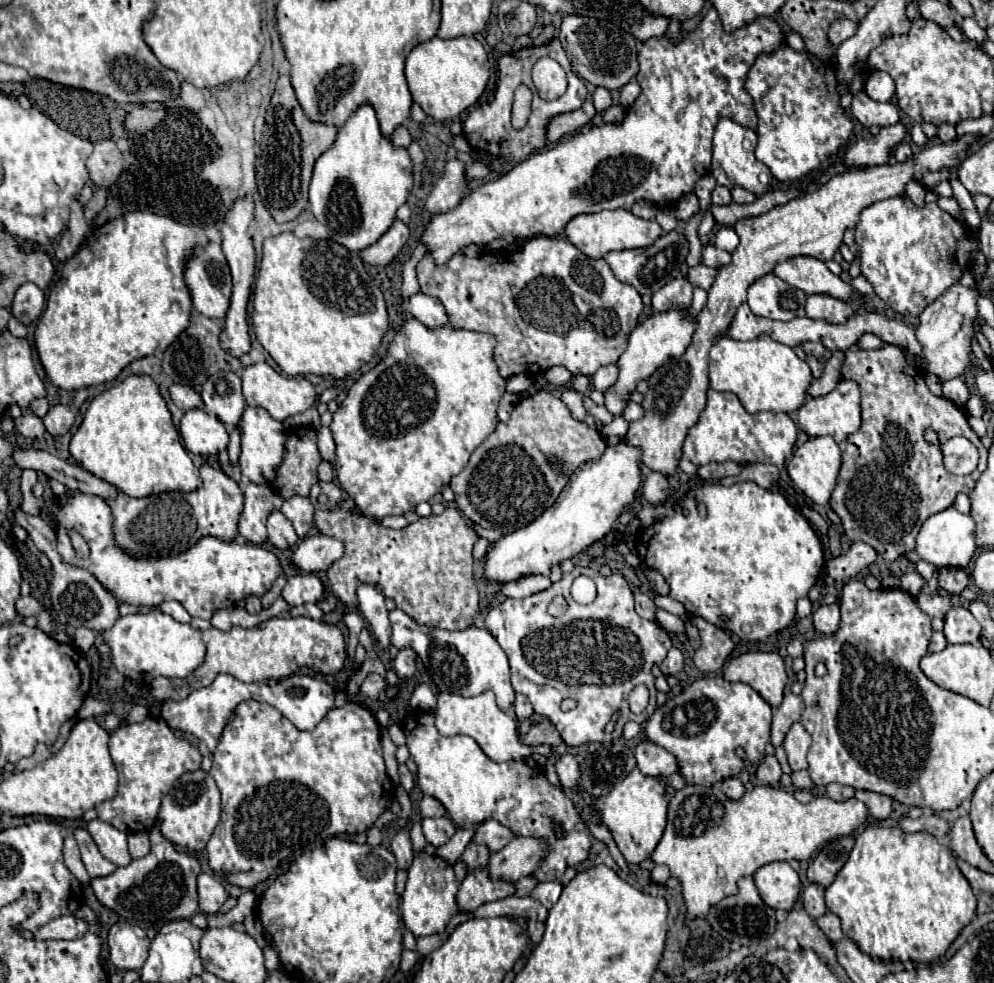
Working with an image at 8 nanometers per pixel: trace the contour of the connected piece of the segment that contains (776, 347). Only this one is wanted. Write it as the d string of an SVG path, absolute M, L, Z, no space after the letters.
M760 334L756 340L740 342L734 338L720 338L710 348L710 388L718 392L734 392L750 414L756 412L794 412L806 400L806 390L812 382L812 372L804 360L786 344Z

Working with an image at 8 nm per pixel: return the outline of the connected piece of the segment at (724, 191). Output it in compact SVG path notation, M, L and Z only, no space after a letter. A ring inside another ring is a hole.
M716 186L714 192L712 192L712 204L720 204L720 206L726 206L732 202L732 196L730 196L730 190L726 186Z

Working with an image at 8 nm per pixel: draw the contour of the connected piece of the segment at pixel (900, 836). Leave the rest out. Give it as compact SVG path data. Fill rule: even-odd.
M868 826L856 838L850 858L836 880L826 888L826 906L840 916L844 934L874 960L932 962L946 954L960 930L972 920L976 912L976 896L960 872L952 850L938 838L932 838L932 834L906 834L898 826Z

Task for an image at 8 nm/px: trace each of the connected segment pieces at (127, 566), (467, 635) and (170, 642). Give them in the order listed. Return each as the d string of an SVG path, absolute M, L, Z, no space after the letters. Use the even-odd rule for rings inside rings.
M66 490L58 496L56 512L56 536L58 536L58 554L70 566L86 568L96 576L96 580L112 592L118 602L134 606L158 606L164 600L180 602L190 616L210 620L214 612L232 606L248 596L262 596L272 582L278 578L282 566L278 558L256 546L256 544L236 544L224 542L214 536L204 536L200 542L188 550L174 556L150 556L136 560L126 550L120 550L114 540L112 530L112 510L104 498L94 494L84 494L80 490ZM70 532L80 532L90 546L90 558L78 560L70 544Z
M394 608L390 612L392 622L392 644L400 650L410 646L428 668L434 684L440 692L452 692L462 696L476 696L484 690L492 690L496 694L496 702L500 710L508 710L514 702L516 692L510 686L510 666L504 650L496 642L496 638L478 626L468 626L464 630L444 630L432 626L420 626L414 618Z
M158 610L122 616L110 630L102 632L102 638L110 646L110 660L116 670L142 684L148 684L154 676L186 678L204 662L206 656L200 630L192 628L190 624L176 622L172 616Z

